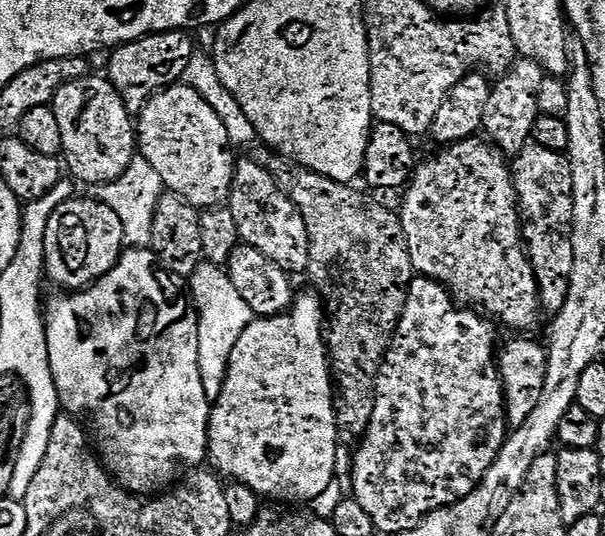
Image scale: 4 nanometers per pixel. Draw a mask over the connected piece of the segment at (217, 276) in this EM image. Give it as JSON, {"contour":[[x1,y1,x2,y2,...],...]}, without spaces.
{"contour":[[199,262,189,276,190,289,196,303,199,333,199,367,201,381,207,400,214,401,222,391,225,380,225,367,229,353,244,332,256,318,250,305,234,289,228,273,219,265,210,262]]}

